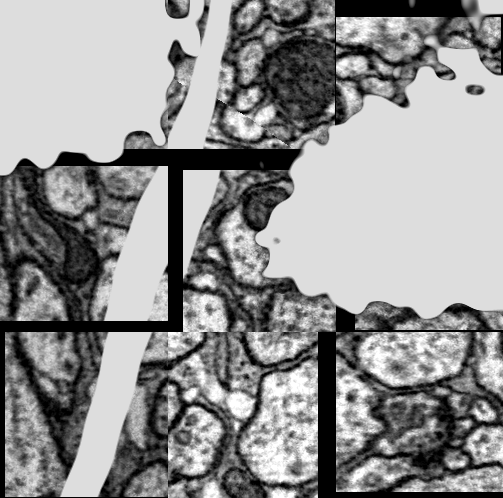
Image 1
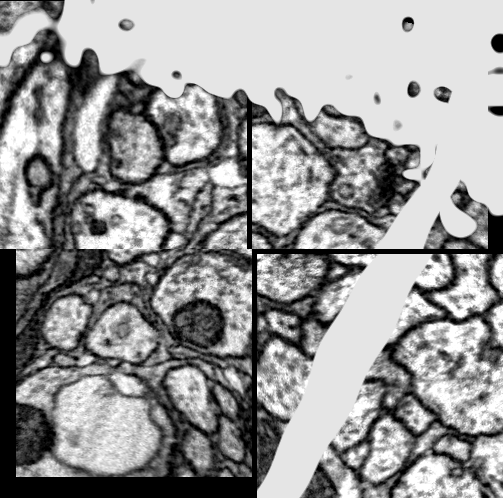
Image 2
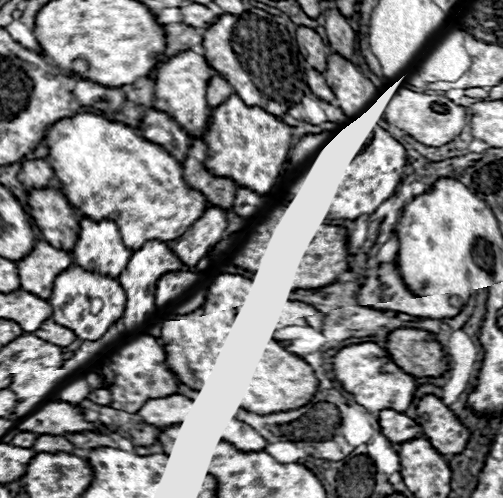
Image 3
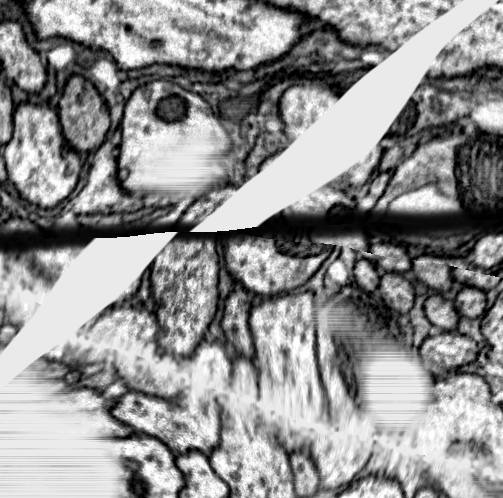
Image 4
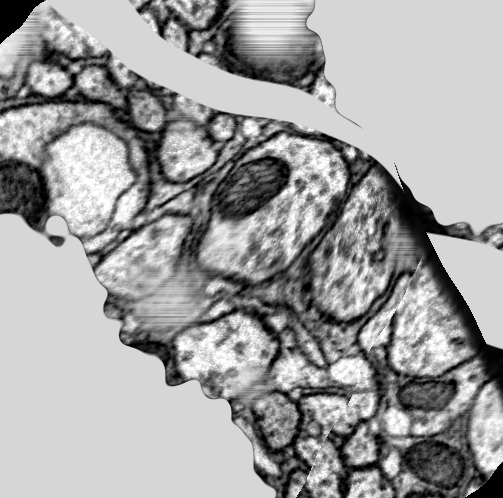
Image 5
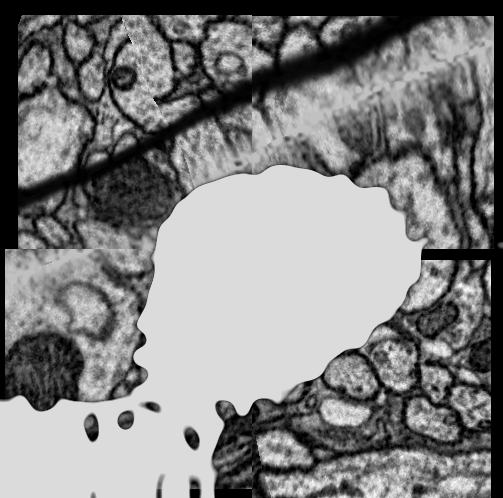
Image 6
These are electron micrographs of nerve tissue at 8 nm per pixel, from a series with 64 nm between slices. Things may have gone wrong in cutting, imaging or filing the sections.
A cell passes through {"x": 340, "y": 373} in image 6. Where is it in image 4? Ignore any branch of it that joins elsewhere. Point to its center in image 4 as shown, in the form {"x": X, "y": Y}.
{"x": 84, "y": 121}

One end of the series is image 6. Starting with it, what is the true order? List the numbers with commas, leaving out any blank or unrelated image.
6, 1, 5, 2, 3, 4

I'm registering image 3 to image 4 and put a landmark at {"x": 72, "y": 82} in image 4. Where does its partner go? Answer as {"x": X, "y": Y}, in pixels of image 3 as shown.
{"x": 437, "y": 372}

